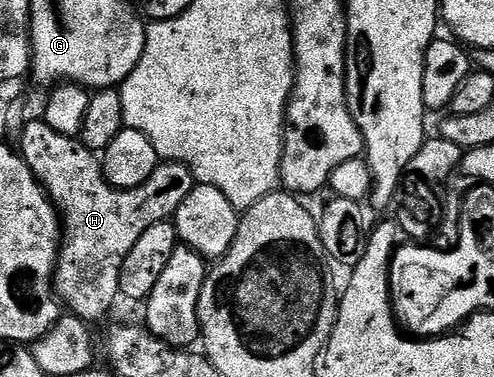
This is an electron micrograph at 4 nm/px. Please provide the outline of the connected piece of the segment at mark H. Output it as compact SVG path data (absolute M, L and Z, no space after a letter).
M43 120L28 122L24 131L20 134L20 146L18 153L24 162L34 172L34 176L40 181L40 186L51 198L59 217L62 219L63 234L62 245L56 260L56 273L54 275L54 289L59 301L65 307L68 306L73 315L83 318L89 324L95 324L99 318L108 314L108 309L115 304L120 293L120 269L130 256L130 248L138 244L138 236L146 232L159 222L167 222L175 215L176 210L190 196L194 179L189 170L180 162L161 161L155 172L142 184L133 190L118 190L104 179L104 168L101 159L91 150L87 150L76 138L62 136L62 132L54 132L50 124Z

